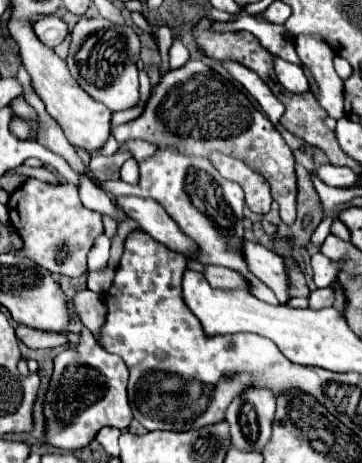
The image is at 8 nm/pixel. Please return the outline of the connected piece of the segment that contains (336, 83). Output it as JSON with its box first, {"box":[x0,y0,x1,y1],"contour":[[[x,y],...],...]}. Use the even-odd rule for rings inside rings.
{"box":[294,34,343,117],"contour":[[[299,34],[294,39],[299,59],[311,69],[317,85],[319,105],[333,117],[343,117],[343,81],[333,69],[333,49],[319,35]]]}

